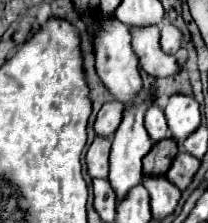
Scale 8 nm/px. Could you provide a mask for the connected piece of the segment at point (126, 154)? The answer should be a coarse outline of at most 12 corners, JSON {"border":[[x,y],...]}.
{"border":[[149,104],[125,110],[113,136],[109,184],[117,202],[141,184],[151,150],[143,128]]}

